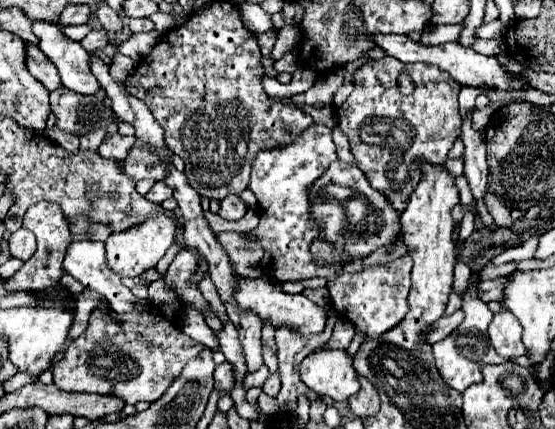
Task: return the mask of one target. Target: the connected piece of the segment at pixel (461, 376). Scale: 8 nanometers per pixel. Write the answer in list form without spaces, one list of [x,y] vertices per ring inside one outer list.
[[[471,284],[467,290],[465,296],[463,296],[463,312],[465,312],[465,320],[461,322],[461,326],[457,330],[453,330],[447,338],[443,338],[441,342],[435,342],[433,344],[433,356],[435,356],[435,366],[439,370],[439,374],[443,376],[443,380],[455,388],[457,392],[465,392],[465,388],[469,388],[471,384],[475,382],[481,382],[481,366],[483,364],[501,364],[505,362],[505,358],[501,358],[491,342],[489,342],[489,336],[487,336],[487,326],[493,318],[493,312],[487,308],[487,304],[483,300],[477,298],[475,294],[475,286],[477,284]]]

